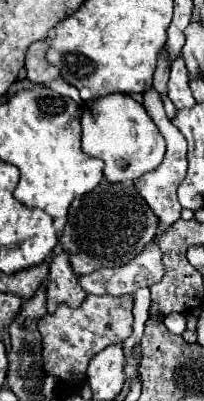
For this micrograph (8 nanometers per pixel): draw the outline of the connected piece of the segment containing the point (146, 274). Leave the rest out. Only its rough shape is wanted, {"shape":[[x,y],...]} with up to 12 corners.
{"shape":[[153,239],[115,269],[81,275],[85,293],[129,295],[159,283],[163,251]]}

